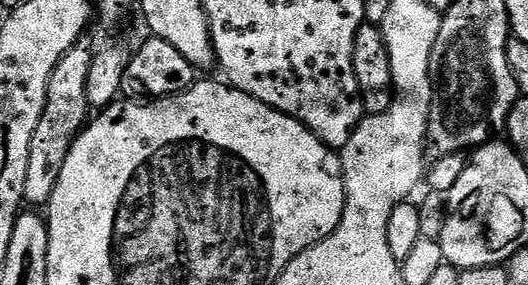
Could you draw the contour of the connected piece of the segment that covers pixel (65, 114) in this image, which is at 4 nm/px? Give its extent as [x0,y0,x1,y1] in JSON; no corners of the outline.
[23,46,93,206]

